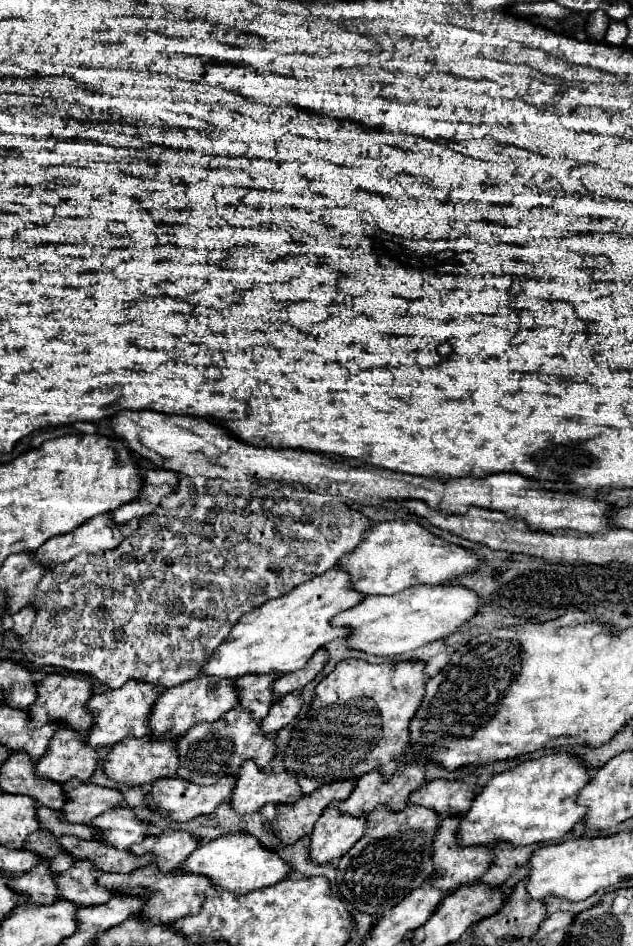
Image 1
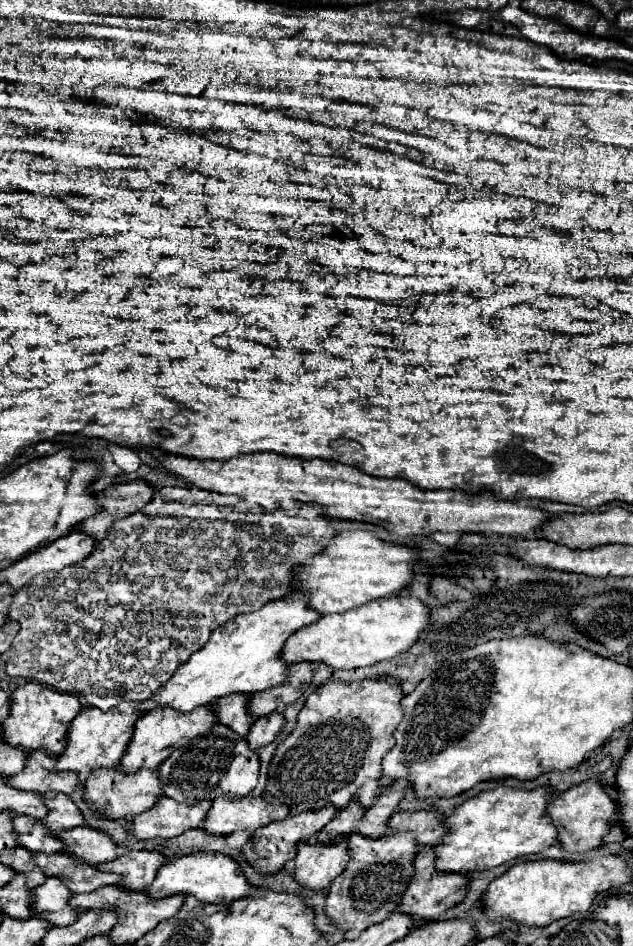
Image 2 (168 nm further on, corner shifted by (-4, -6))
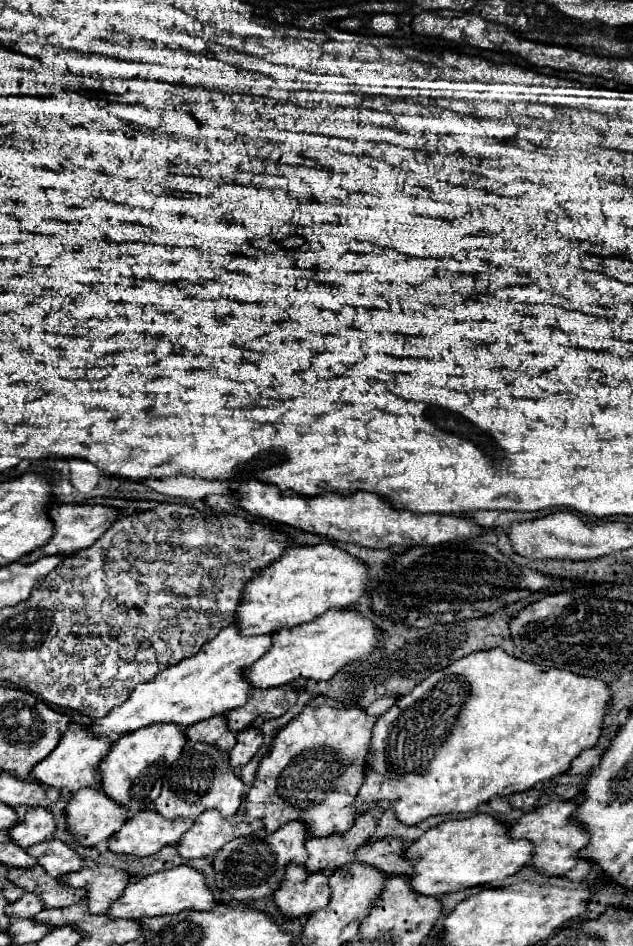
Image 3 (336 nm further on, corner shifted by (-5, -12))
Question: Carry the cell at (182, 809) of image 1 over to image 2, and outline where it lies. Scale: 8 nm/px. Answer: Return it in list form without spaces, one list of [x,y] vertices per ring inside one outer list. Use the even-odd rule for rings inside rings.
[[[161,796],[153,808],[127,820],[125,830],[135,840],[175,838],[185,830],[201,828],[209,808],[211,808],[209,800],[203,800],[195,806],[187,806],[167,796]]]

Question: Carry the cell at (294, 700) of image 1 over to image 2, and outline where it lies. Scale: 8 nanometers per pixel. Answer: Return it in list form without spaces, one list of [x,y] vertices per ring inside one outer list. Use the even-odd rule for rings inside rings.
[[[271,712],[267,716],[257,718],[247,734],[247,744],[251,744],[251,748],[255,748],[255,750],[271,744],[273,738],[281,732],[283,724],[285,724],[285,718],[279,712]]]

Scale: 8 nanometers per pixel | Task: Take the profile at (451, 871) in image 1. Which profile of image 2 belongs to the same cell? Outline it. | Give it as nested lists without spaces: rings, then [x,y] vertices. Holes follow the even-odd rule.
[[[423,846],[423,850],[417,852],[415,856],[415,880],[411,880],[411,884],[407,886],[407,892],[403,894],[403,900],[399,902],[399,912],[407,914],[413,918],[413,924],[417,922],[433,922],[439,920],[441,914],[459,904],[465,898],[467,892],[467,878],[461,874],[439,874],[433,866],[435,862],[435,854],[431,852],[429,846]]]

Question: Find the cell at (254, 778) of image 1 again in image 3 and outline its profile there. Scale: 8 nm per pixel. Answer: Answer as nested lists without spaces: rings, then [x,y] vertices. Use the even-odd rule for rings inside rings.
[[[206,810],[194,822],[194,826],[180,838],[178,854],[186,860],[214,856],[224,844],[238,836],[250,836],[264,828],[262,820],[244,824],[238,820],[226,820],[218,810]]]

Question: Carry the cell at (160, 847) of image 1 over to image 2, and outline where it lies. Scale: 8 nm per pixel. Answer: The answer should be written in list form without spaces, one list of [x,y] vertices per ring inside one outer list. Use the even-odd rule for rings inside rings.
[[[131,850],[121,854],[119,858],[97,866],[103,872],[115,872],[121,876],[119,880],[119,888],[123,890],[143,890],[149,882],[153,882],[153,876],[157,874],[159,866],[165,862],[165,856],[161,856],[159,852],[147,852],[147,850]]]

